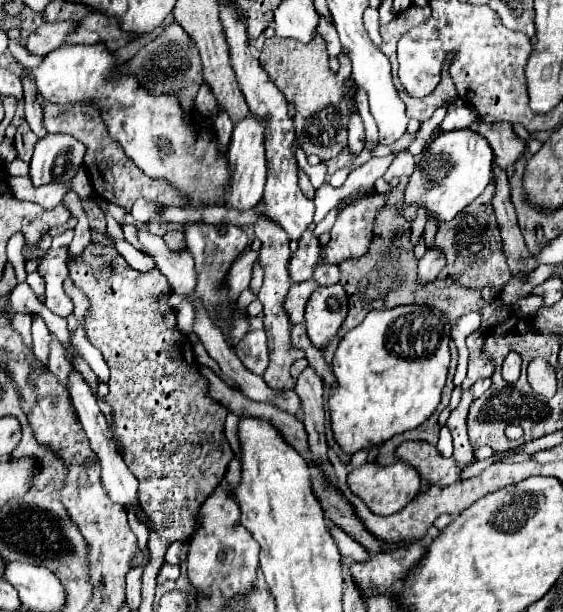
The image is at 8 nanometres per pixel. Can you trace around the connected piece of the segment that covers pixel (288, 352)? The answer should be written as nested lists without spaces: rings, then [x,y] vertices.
[[[256,225],[254,231],[256,231],[256,237],[262,241],[260,263],[264,265],[264,283],[258,293],[258,299],[264,305],[264,329],[266,329],[268,341],[270,341],[270,365],[262,377],[274,389],[290,389],[294,385],[294,379],[290,377],[290,365],[296,359],[304,357],[304,351],[296,349],[290,341],[292,323],[284,309],[284,299],[292,287],[292,279],[288,273],[288,265],[290,265],[290,257],[292,257],[290,239],[286,237],[286,233],[282,233],[282,229],[278,229],[278,225]]]

